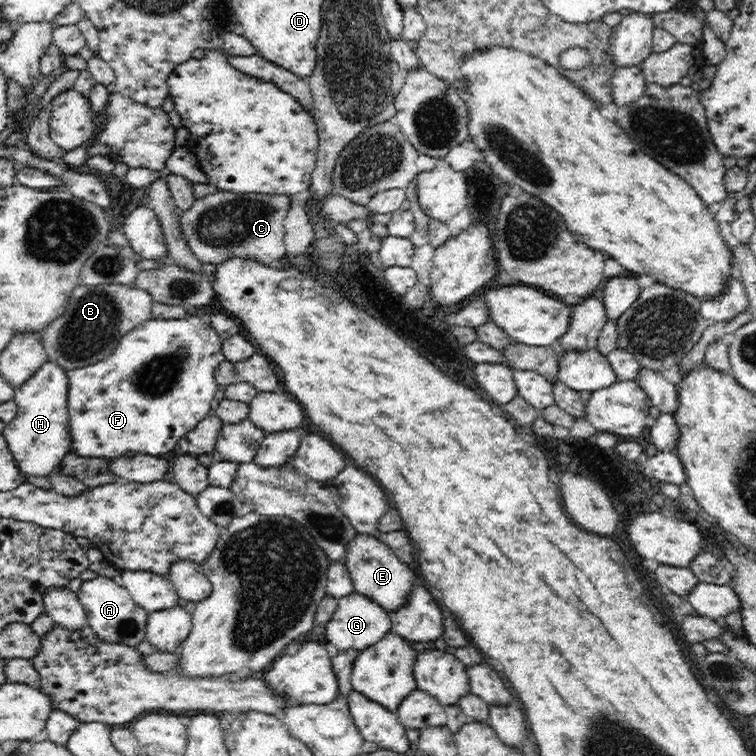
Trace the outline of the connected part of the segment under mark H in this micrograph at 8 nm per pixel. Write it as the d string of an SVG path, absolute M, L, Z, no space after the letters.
M46 361L23 385L17 386L14 392L13 401L18 405L18 414L12 422L3 428L1 433L4 435L6 445L8 445L10 453L14 455L16 465L24 478L25 475L48 476L60 466L66 453L72 450L71 436L69 435L68 377L66 377L66 371L54 362Z

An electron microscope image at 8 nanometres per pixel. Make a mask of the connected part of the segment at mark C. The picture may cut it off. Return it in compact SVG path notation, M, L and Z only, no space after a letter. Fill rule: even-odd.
M215 191L204 198L196 199L194 205L186 212L180 212L179 220L182 235L186 237L190 250L202 263L222 264L230 258L249 258L261 262L264 266L270 266L274 260L280 260L287 255L285 243L282 238L285 235L284 218L292 208L291 198L288 196L272 196L272 194L234 194L232 192Z

